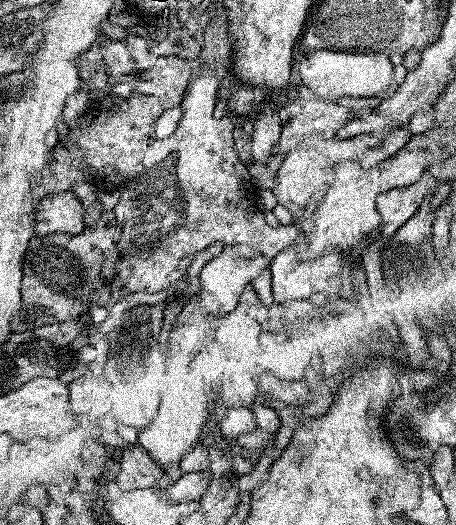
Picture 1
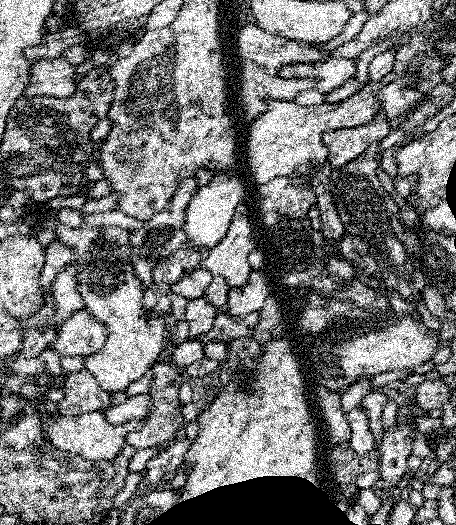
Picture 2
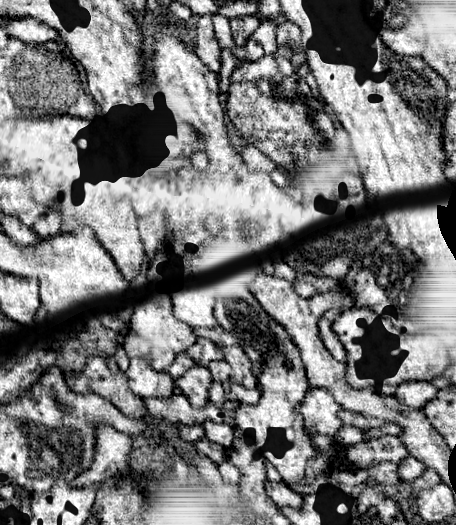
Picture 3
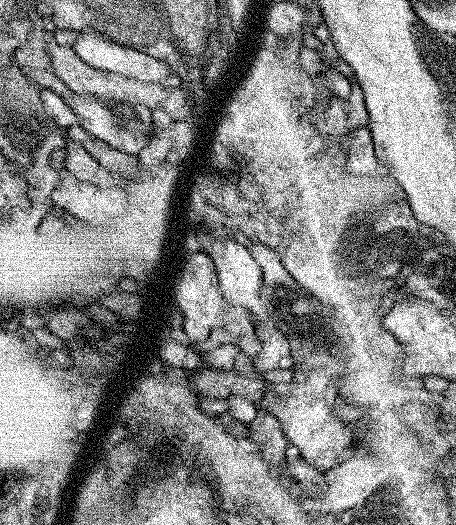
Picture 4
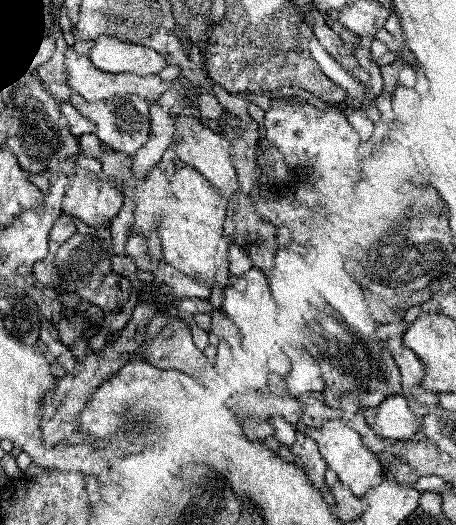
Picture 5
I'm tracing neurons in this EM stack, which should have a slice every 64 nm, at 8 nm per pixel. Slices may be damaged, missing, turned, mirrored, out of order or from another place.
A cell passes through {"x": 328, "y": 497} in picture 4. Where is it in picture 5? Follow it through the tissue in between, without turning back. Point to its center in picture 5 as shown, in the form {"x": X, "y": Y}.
{"x": 387, "y": 504}

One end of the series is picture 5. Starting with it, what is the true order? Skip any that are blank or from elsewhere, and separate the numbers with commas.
5, 4, 3, 2, 1

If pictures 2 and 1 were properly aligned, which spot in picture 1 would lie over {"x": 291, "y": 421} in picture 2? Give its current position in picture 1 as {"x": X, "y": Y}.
{"x": 344, "y": 502}

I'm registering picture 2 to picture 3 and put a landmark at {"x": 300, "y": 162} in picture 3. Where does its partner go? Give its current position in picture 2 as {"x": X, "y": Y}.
{"x": 108, "y": 31}

